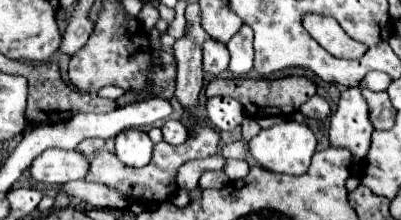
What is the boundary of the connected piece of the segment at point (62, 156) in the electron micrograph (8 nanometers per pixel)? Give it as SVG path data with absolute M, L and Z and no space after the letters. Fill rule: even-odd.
M48 148L30 166L34 180L44 184L66 184L72 180L82 180L88 174L90 162L78 150Z

